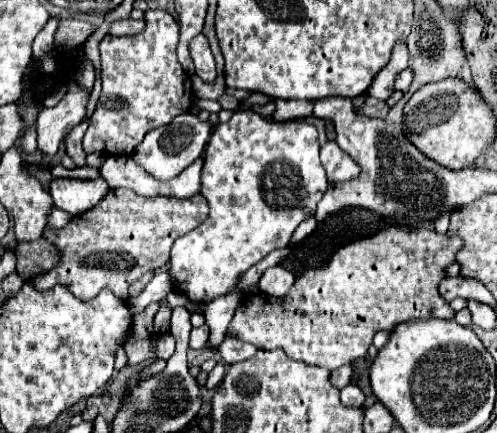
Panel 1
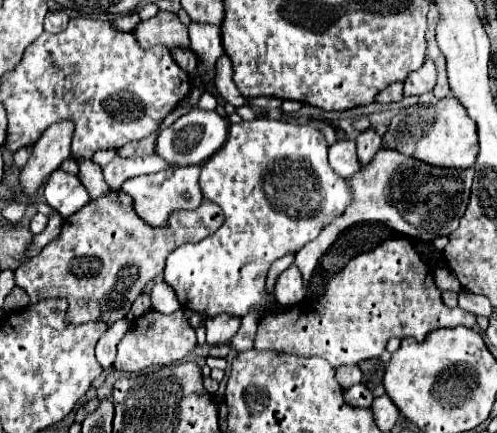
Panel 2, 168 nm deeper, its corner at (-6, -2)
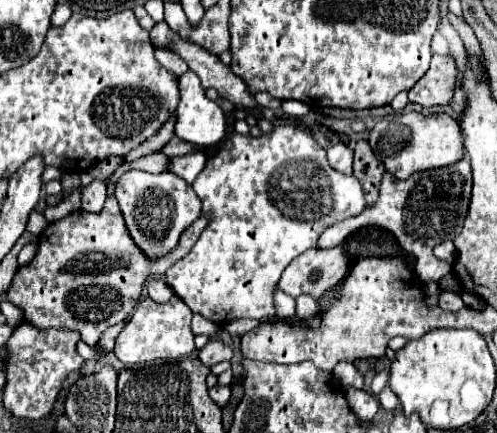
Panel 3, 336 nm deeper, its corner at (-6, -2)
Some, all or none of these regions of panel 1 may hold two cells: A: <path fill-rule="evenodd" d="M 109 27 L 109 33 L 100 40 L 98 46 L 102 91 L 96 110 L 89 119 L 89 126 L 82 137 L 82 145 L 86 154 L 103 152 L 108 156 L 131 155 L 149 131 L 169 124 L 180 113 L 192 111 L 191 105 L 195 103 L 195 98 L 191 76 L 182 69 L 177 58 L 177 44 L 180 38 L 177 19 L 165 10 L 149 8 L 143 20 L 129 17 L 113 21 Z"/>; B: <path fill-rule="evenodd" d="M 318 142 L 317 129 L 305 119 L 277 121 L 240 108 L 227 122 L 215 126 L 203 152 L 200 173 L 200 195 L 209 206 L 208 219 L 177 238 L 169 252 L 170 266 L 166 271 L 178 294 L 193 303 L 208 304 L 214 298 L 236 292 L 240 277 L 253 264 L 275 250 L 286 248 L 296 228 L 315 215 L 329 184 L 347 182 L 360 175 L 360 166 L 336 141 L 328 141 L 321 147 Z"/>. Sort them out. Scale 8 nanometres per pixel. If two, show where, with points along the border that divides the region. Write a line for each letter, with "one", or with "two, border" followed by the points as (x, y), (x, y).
A: two, border (145, 19), (143, 29), (136, 35), (117, 36), (109, 33)
B: two, border (321, 147), (318, 152), (320, 163), (330, 183)

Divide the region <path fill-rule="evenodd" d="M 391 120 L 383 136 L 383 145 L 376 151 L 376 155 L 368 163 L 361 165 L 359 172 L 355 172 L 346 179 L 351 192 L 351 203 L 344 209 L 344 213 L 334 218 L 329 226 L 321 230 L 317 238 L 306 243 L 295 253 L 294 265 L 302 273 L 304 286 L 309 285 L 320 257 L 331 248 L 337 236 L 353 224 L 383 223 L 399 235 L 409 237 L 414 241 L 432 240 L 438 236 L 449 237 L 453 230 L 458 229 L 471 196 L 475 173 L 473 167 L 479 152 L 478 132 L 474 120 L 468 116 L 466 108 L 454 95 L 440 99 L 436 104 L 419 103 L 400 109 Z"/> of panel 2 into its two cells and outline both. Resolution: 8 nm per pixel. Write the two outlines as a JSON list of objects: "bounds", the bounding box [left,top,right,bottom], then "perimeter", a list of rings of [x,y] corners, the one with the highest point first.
[{"bounds":[383,95,479,169],"perimeter":[[[454,95],[440,99],[436,104],[419,103],[400,109],[391,120],[383,136],[383,145],[387,148],[399,150],[407,157],[417,158],[433,166],[447,169],[474,167],[479,152],[477,126]]]},{"bounds":[294,145,474,286],"perimeter":[[[385,145],[376,151],[368,163],[361,165],[360,171],[346,179],[351,192],[351,203],[344,213],[334,218],[329,226],[321,230],[320,235],[304,245],[295,253],[294,265],[300,269],[304,286],[320,261],[337,240],[337,236],[346,228],[361,222],[378,222],[389,226],[391,230],[412,240],[432,240],[438,236],[449,237],[458,229],[460,219],[467,208],[474,179],[473,167],[465,169],[447,169],[407,157],[399,150],[389,149]]]}]

